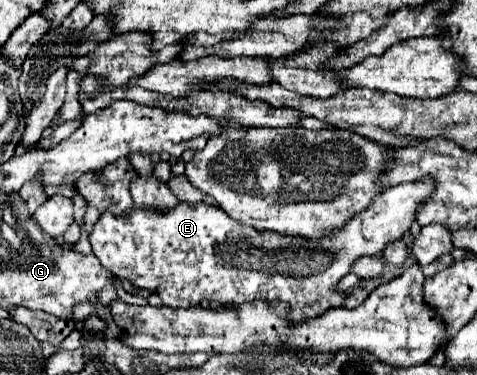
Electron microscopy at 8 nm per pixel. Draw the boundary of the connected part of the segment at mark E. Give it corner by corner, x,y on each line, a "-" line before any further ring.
431,176
403,182
393,188
387,188
381,196
377,196
367,210
357,214
349,226
331,234
331,238
323,238
321,242
309,242
303,238
281,238
279,234
269,234
267,230
249,230
249,226
241,226
225,210
211,206
207,202
179,202
175,208
159,210
159,208
139,208
133,206
127,216
115,216
113,210
117,204
109,204
109,208
99,216
89,232
89,242
93,254
99,258
101,266
113,272
117,278
129,280
137,288
147,288
161,296
165,306
171,308
191,308
201,306
201,302
221,304
221,306
239,306
243,302
263,300
263,302
289,302
293,306
293,314
301,314
301,306
317,306
317,310
325,310
325,306
343,306
345,296
337,294
333,288
341,276
351,272
351,264
359,256
377,256
383,246
391,240
403,238
417,218
419,206
423,206
431,194
435,192
435,182

